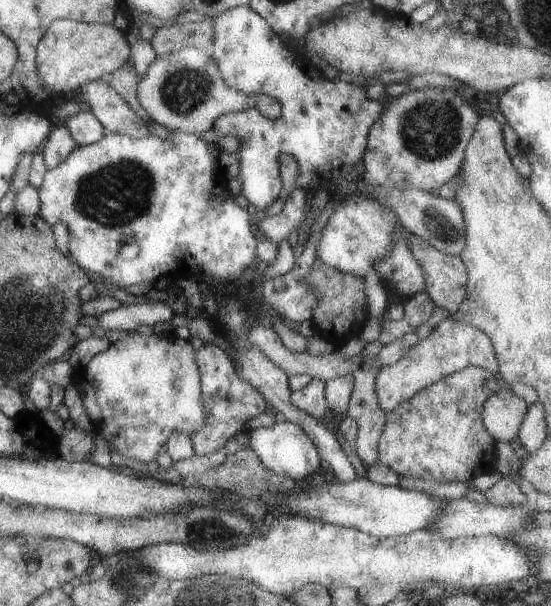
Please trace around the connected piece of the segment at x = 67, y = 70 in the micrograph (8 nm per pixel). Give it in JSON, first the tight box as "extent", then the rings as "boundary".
{"extent":[35,19,131,98],"boundary":[[[56,19],[45,30],[37,46],[35,58],[41,83],[63,98],[76,92],[87,82],[110,76],[130,56],[131,34],[123,24],[85,23],[72,19]]]}

